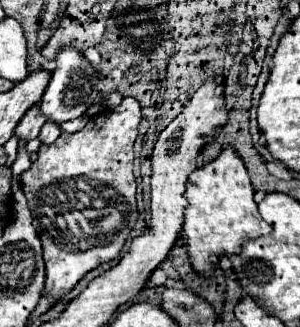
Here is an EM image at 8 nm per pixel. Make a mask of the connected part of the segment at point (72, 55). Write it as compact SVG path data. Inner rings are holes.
M63 47L57 53L55 63L57 63L57 67L51 73L51 81L49 81L49 85L41 97L41 113L45 113L49 121L63 123L63 121L85 115L89 105L93 105L95 99L101 97L101 91L97 87L99 71L87 61L83 51L79 51L77 47Z

